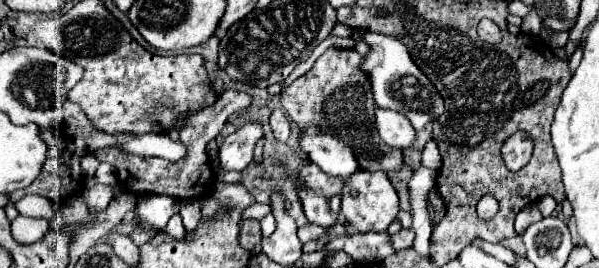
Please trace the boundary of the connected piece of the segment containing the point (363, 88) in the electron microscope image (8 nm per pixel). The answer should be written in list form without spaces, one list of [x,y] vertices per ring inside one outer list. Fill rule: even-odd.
[[[329,47],[315,61],[309,73],[295,79],[281,91],[281,105],[299,127],[305,129],[309,125],[315,125],[321,127],[321,131],[325,131],[327,135],[339,139],[341,143],[347,143],[347,147],[355,151],[361,169],[397,171],[403,163],[403,157],[401,151],[387,147],[375,135],[375,117],[373,117],[375,101],[371,83],[367,81],[367,75],[359,69],[361,61],[363,55],[359,55],[355,49]]]

